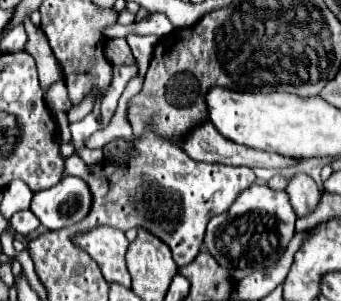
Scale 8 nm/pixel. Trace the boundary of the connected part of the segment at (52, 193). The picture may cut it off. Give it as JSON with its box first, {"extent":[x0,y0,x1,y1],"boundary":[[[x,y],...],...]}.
{"extent":[32,177,92,231],"boundary":[[[64,177],[56,187],[34,193],[32,213],[52,231],[80,223],[92,207],[88,183],[80,177]]]}

